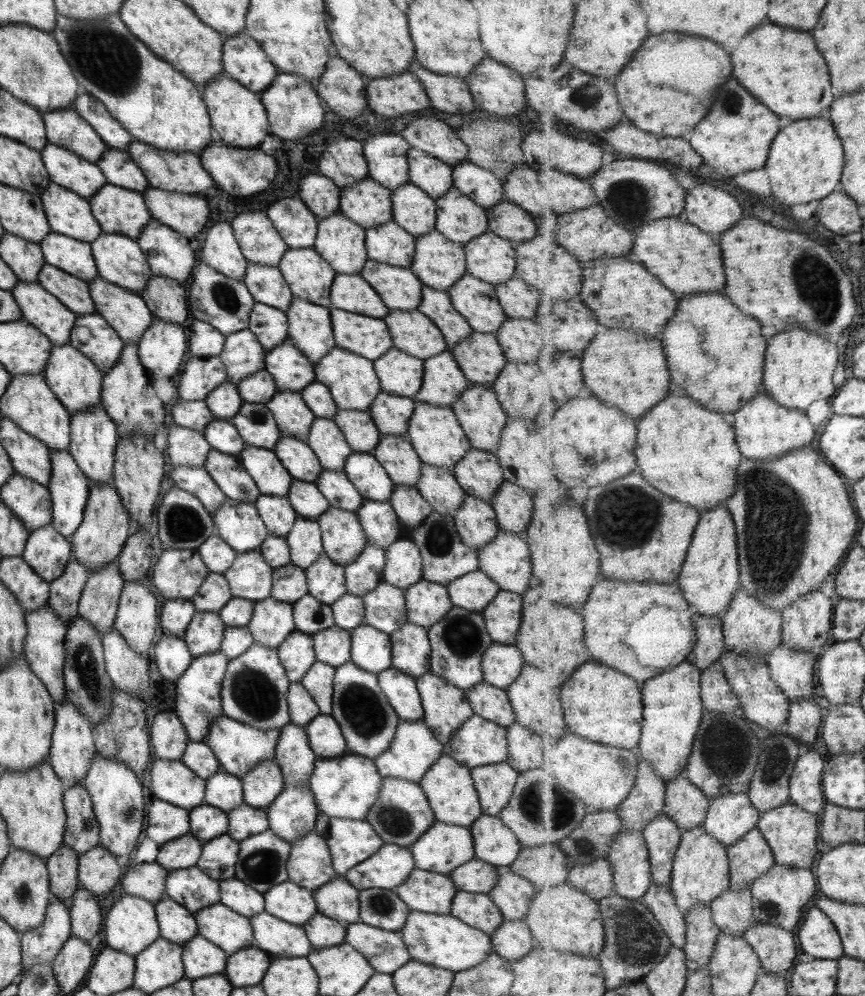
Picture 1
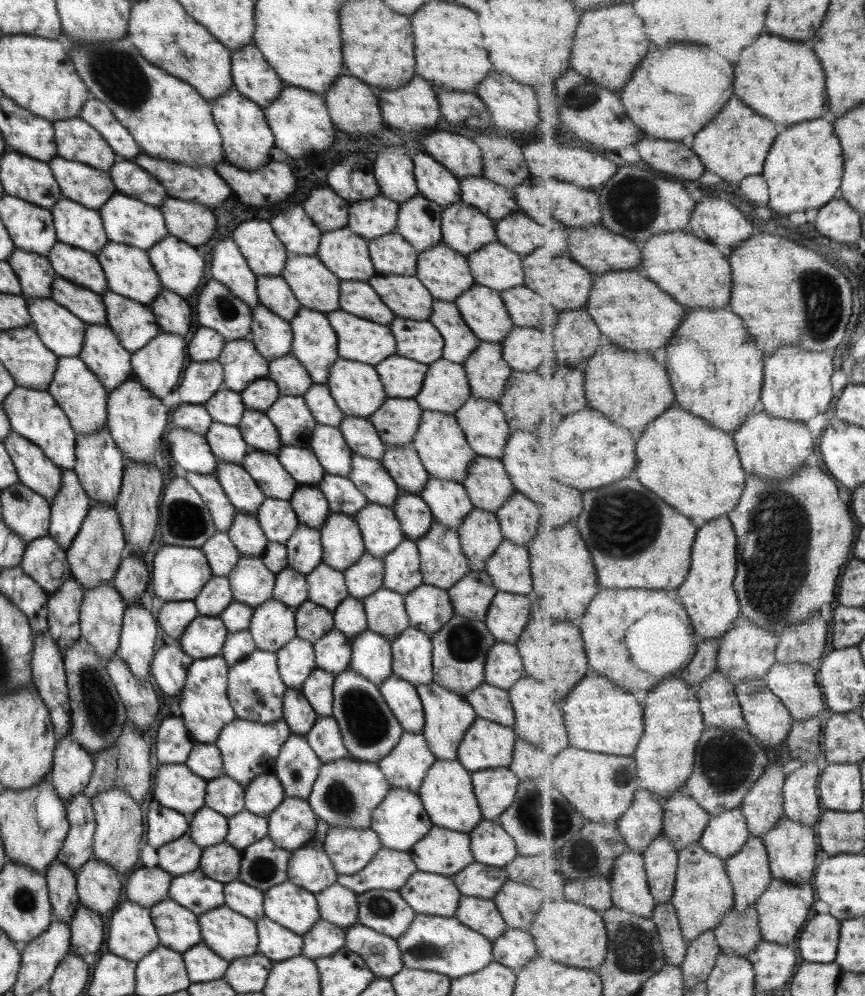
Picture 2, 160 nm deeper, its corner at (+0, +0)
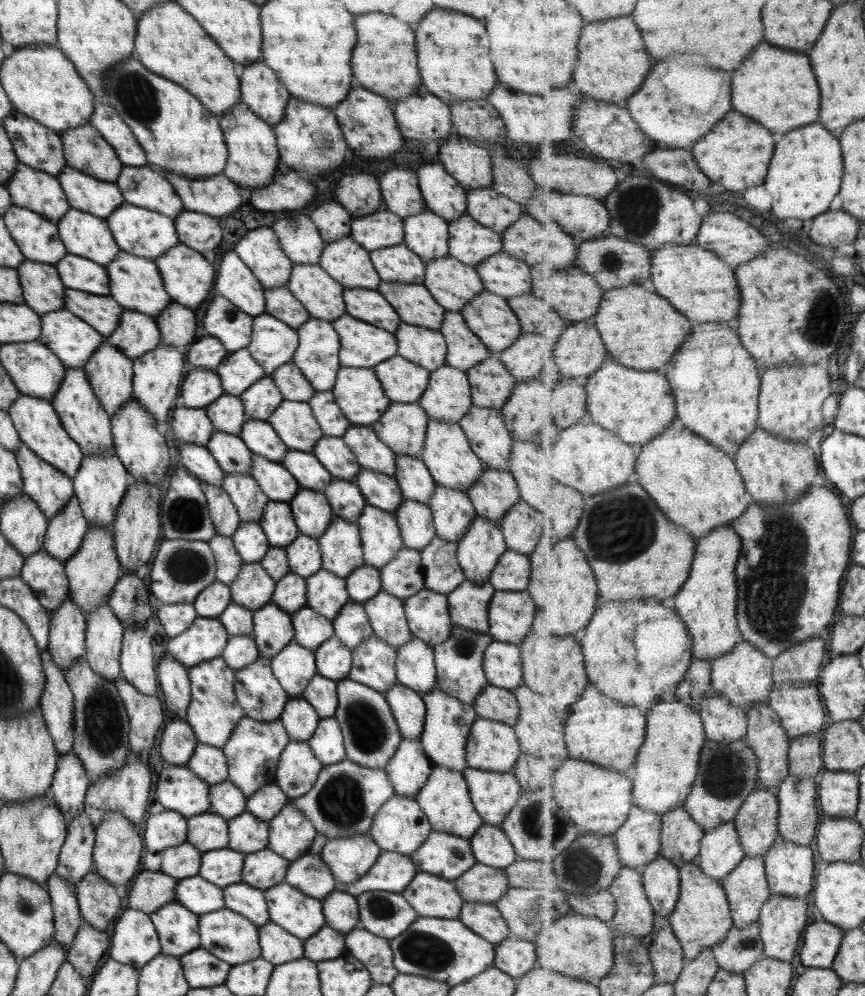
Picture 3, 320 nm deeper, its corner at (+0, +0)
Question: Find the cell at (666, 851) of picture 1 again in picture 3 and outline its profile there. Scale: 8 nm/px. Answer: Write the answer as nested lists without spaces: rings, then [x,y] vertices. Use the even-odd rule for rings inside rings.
[[[663,855],[642,868],[645,890],[653,911],[661,917],[670,917],[676,910],[681,892],[680,867]]]

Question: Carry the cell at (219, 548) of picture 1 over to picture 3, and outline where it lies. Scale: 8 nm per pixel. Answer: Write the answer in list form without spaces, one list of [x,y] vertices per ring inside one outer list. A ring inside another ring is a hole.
[[[215,534],[208,540],[208,545],[216,564],[215,581],[229,586],[233,583],[243,563],[233,546],[231,537]]]

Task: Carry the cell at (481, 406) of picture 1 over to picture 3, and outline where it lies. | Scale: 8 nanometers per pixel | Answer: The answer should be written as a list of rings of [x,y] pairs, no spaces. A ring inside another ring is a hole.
[[[472,406],[457,422],[473,454],[487,466],[508,470],[512,439],[500,411]]]

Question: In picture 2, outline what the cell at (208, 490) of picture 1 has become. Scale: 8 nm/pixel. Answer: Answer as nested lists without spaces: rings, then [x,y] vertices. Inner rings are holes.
[[[186,473],[186,481],[199,493],[204,505],[212,516],[216,532],[226,533],[237,513],[234,506],[229,504],[223,489],[214,475]]]

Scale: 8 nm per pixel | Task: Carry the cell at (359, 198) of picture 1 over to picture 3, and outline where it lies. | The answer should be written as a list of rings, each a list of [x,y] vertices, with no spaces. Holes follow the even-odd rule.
[[[385,210],[353,218],[349,237],[367,252],[404,242],[402,218]]]

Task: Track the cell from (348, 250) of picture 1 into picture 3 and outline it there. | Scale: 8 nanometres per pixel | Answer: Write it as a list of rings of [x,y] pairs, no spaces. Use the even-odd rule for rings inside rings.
[[[351,237],[325,243],[318,265],[344,289],[376,290],[380,282],[368,252]]]

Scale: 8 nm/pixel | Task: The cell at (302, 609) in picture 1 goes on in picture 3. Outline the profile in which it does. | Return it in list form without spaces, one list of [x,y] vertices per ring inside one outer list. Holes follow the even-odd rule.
[[[306,606],[294,612],[291,615],[291,620],[294,630],[292,640],[307,650],[314,651],[333,635],[331,621]]]

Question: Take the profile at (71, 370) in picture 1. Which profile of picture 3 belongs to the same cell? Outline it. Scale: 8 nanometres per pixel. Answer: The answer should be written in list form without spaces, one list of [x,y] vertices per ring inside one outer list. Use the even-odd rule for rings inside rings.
[[[65,369],[61,384],[51,403],[63,431],[79,446],[84,456],[106,454],[106,450],[112,450],[110,416],[101,408],[83,369]]]

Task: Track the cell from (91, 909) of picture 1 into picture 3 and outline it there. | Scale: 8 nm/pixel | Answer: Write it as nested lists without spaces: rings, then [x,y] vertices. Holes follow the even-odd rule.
[[[84,921],[81,923],[70,949],[65,952],[66,960],[85,980],[96,973],[97,964],[107,950],[110,939],[105,932],[91,928]]]

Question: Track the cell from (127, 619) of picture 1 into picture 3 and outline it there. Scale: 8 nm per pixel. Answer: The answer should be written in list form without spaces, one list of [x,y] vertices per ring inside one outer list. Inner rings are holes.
[[[130,627],[122,633],[120,648],[120,676],[137,692],[145,696],[155,696],[157,677],[151,637],[144,628]]]

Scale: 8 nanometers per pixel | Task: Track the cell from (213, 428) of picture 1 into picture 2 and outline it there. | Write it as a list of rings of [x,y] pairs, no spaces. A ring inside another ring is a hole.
[[[212,422],[204,438],[216,460],[239,465],[249,451],[236,426]]]

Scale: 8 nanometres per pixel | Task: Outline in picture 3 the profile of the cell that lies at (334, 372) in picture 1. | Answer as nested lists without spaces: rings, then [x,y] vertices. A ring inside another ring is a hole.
[[[339,368],[331,392],[351,425],[372,425],[391,403],[373,370],[367,368]]]

